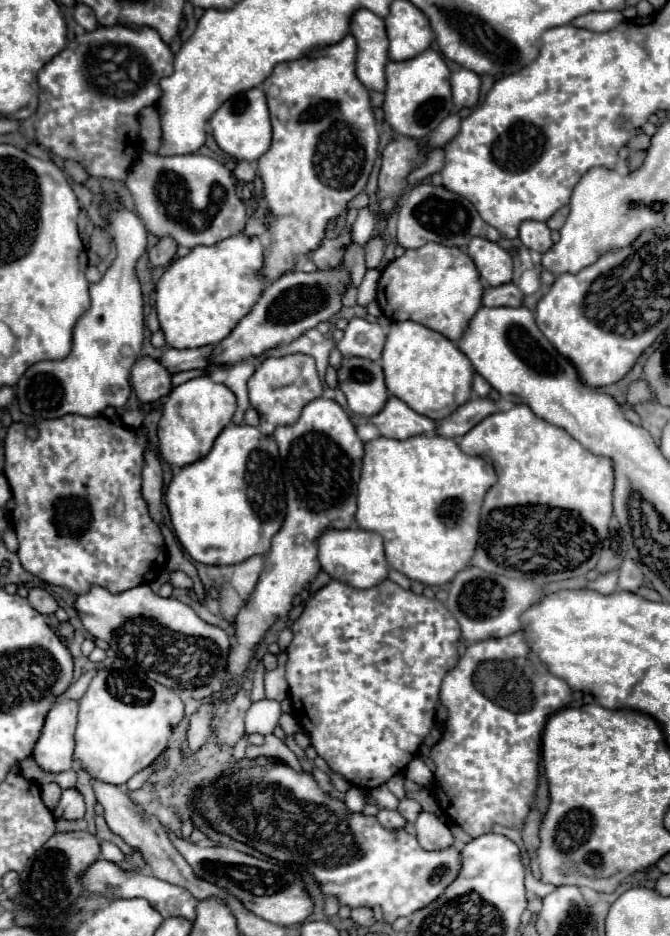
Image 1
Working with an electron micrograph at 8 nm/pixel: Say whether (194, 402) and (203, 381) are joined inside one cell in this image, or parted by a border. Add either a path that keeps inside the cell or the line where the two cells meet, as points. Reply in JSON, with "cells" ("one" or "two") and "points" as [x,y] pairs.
{"cells":"one","points":[[204,395]]}

